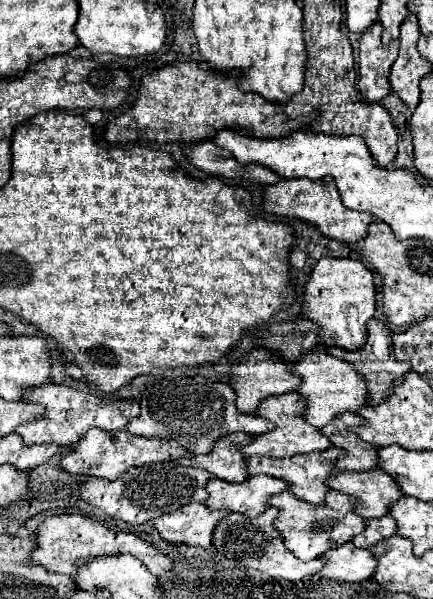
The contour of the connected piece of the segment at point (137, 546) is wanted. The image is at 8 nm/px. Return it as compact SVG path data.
M60 514L60 516L52 516L52 518L44 520L38 526L36 542L38 542L38 548L32 554L32 562L34 564L42 564L50 572L60 572L60 574L66 574L70 578L74 578L78 574L78 568L82 564L86 564L90 558L114 556L114 554L132 554L154 576L176 580L176 572L174 572L172 560L166 554L162 554L158 548L154 548L150 542L138 538L132 532L106 528L102 522L92 520L88 516L82 516L82 514Z

